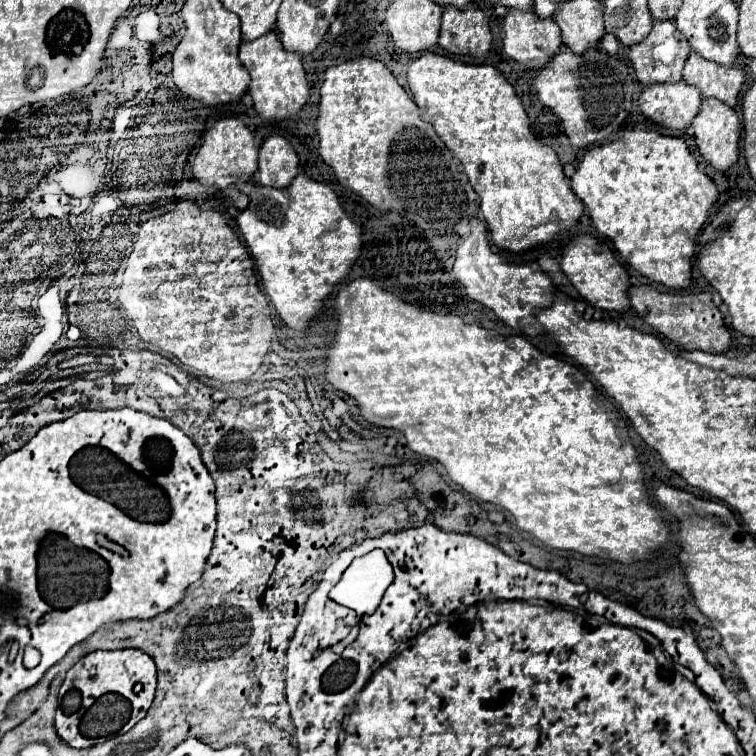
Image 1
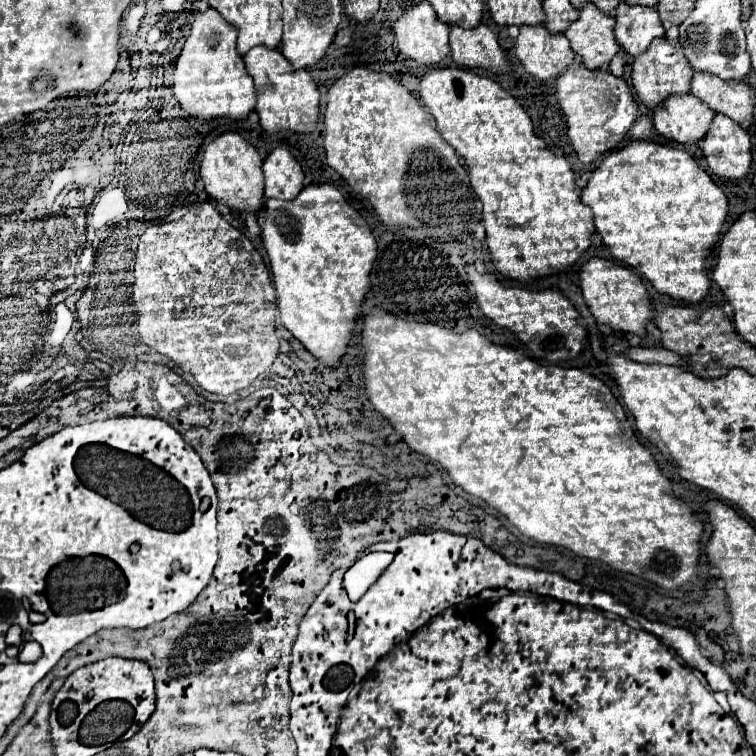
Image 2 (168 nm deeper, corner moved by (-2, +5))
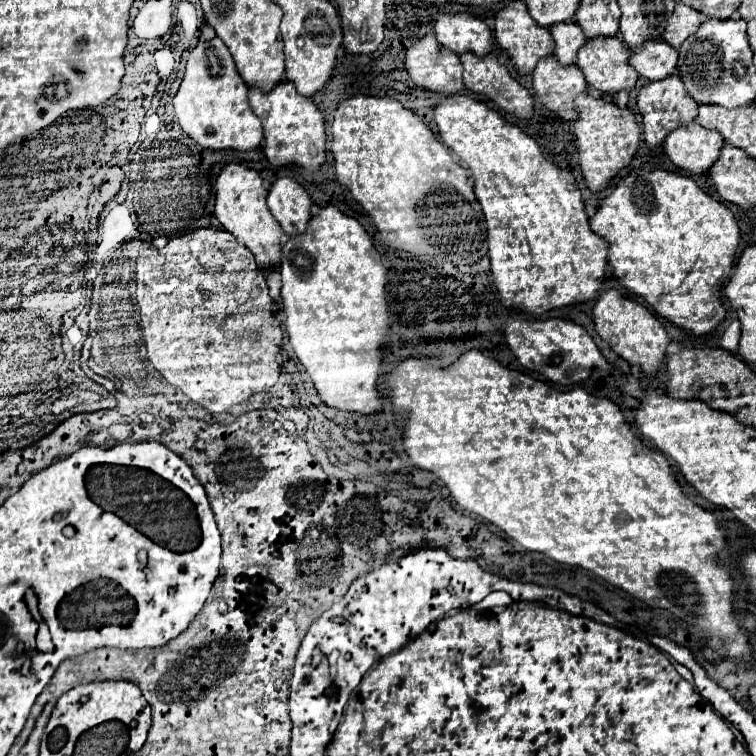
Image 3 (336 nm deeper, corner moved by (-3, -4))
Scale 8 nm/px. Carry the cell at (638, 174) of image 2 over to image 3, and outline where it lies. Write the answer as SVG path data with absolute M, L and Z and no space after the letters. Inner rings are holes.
M634 169L620 177L612 187L612 193L604 197L596 213L590 217L590 227L596 235L608 241L608 263L614 275L634 295L644 297L664 319L694 335L704 335L726 317L720 289L730 277L734 253L740 243L740 229L732 211L724 203L706 195L690 177L664 169Z

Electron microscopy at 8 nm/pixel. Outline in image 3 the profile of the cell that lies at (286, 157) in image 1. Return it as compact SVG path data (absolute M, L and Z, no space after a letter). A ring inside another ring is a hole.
M278 177L268 193L268 207L284 233L296 235L306 229L312 199L306 189L292 177Z

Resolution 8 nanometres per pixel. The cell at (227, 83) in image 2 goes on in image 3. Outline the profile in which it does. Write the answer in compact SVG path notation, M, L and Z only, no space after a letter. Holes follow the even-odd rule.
M220 37L198 43L190 51L184 79L174 97L174 109L184 133L206 149L248 151L262 141L262 123L248 103L248 87L236 71L230 49L226 49Z

